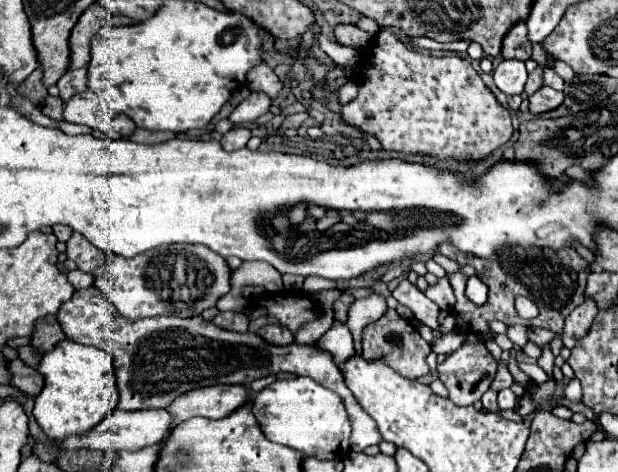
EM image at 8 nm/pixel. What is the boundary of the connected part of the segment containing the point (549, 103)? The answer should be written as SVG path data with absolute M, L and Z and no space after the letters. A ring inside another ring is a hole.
M542 87L530 97L530 109L528 111L534 115L548 113L548 111L556 109L562 101L564 101L564 93L554 91L552 87Z

